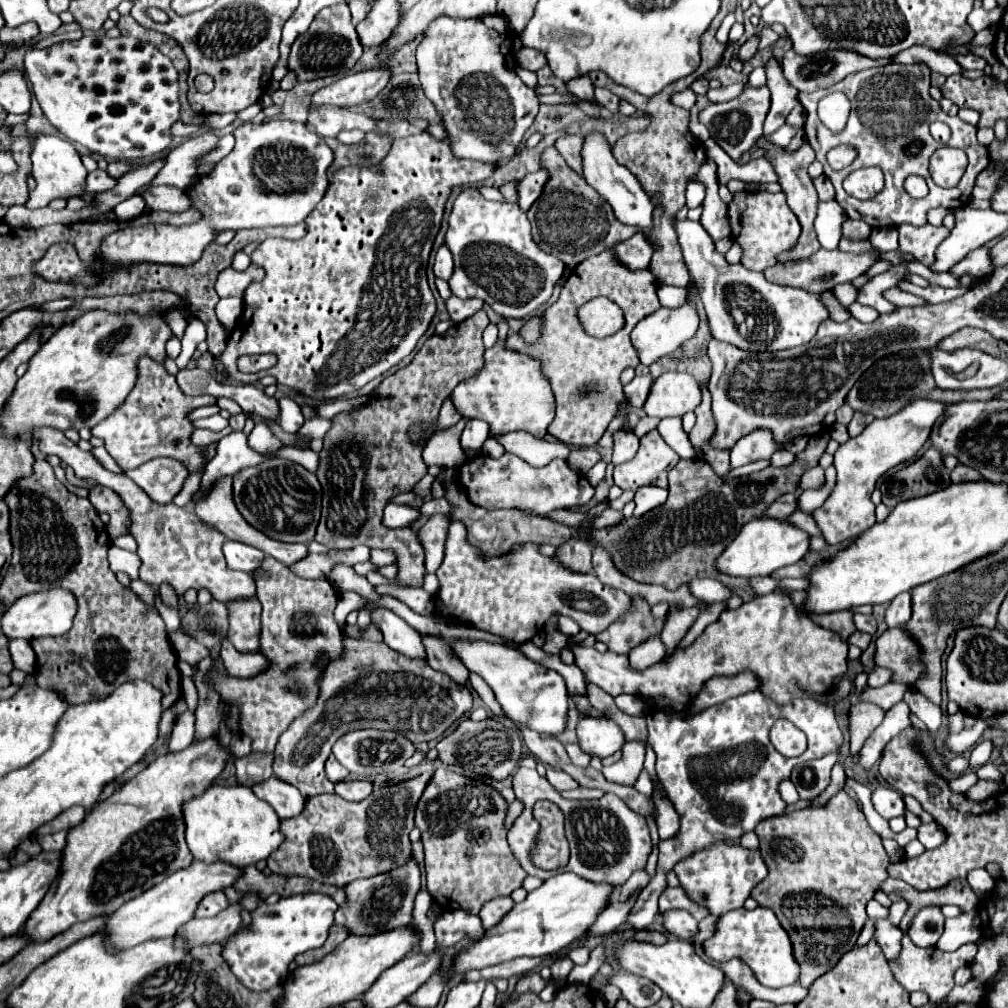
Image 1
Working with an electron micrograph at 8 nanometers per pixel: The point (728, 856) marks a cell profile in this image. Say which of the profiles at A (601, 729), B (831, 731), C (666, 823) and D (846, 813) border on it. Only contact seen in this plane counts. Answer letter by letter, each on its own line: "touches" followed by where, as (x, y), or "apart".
A: apart
B: touches (702, 850)
C: apart
D: touches (767, 871)

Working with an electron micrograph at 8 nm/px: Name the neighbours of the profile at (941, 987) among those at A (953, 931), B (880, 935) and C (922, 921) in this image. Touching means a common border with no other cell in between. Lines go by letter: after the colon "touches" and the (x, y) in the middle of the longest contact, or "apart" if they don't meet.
A: touches (955, 949)
B: touches (899, 949)
C: touches (916, 944)

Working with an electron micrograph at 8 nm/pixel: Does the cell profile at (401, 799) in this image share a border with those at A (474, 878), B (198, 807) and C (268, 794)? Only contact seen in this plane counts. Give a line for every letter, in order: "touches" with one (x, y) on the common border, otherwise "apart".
A: touches (420, 798)
B: touches (280, 844)
C: touches (302, 810)

